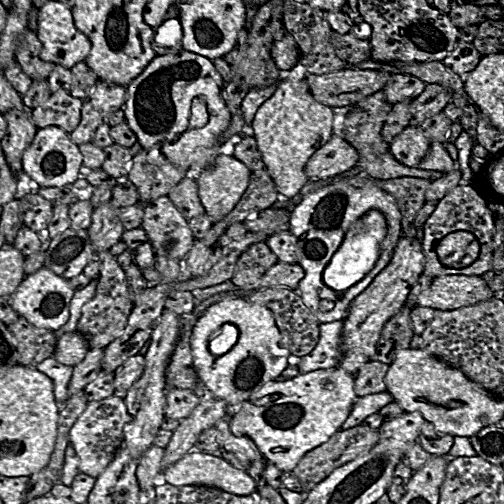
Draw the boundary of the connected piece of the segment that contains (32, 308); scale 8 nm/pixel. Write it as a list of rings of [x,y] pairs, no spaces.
[[[43,266],[37,272],[25,276],[9,298],[12,308],[20,317],[35,326],[56,331],[69,319],[70,302],[74,292],[69,286],[68,280]]]

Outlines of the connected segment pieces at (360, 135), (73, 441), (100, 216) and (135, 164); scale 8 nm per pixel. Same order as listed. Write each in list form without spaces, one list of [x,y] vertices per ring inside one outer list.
[[[382,90],[362,99],[353,106],[339,108],[339,110],[333,109],[336,111],[336,114],[334,113],[333,134],[341,136],[357,150],[359,159],[356,167],[361,172],[374,180],[399,177],[430,178],[430,170],[408,167],[397,161],[390,152],[390,144],[382,138],[381,130],[392,108],[392,104],[387,101]]]
[[[121,394],[98,401],[88,402],[87,407],[71,427],[70,444],[79,458],[79,470],[97,478],[113,461],[117,451],[124,446],[124,425],[127,420],[127,408]]]
[[[105,203],[95,208],[92,213],[87,232],[96,253],[109,250],[121,240],[124,228],[117,215],[117,208],[121,207]]]
[[[141,150],[133,157],[126,176],[137,189],[139,203],[145,205],[160,196],[168,196],[169,191],[184,177],[185,172],[172,164],[159,150]]]

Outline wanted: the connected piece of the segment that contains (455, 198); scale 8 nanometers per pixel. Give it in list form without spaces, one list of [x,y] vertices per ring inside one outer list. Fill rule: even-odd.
[[[461,182],[452,188],[441,200],[430,217],[423,225],[424,236],[421,241],[424,255],[423,273],[432,278],[443,275],[468,275],[482,276],[485,272],[492,269],[493,254],[493,235],[494,235],[494,215],[488,207],[488,204],[477,194],[470,183]],[[454,231],[468,231],[472,233],[480,244],[480,253],[478,258],[465,268],[447,268],[443,266],[437,257],[436,245],[445,235]]]

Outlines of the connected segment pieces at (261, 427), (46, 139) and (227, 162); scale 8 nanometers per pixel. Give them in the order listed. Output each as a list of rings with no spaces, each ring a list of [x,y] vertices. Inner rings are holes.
[[[337,366],[299,374],[286,381],[271,380],[254,391],[248,400],[229,417],[230,428],[236,436],[251,438],[266,461],[275,464],[285,474],[292,473],[305,453],[325,443],[348,418],[357,397],[354,375]]]
[[[47,126],[37,130],[32,143],[25,149],[22,156],[22,169],[30,186],[62,187],[72,185],[80,177],[82,162],[83,156],[79,150],[79,146],[71,140],[70,134],[60,127]]]
[[[219,154],[208,167],[194,176],[201,204],[213,224],[233,210],[245,192],[250,176],[251,171],[245,164],[227,154]]]

